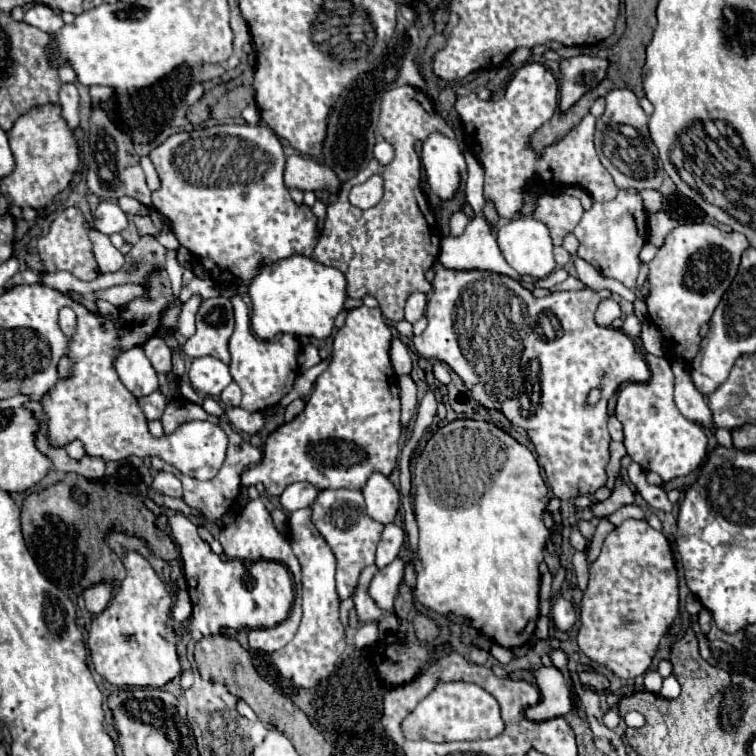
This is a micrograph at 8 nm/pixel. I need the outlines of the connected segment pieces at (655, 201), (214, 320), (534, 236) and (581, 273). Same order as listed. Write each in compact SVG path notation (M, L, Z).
M645 189L641 193L641 197L643 197L643 205L645 205L647 213L657 213L657 211L663 209L665 197L661 195L661 191L657 191L657 189Z
M211 297L205 299L197 313L197 333L187 339L183 351L189 357L205 357L213 355L223 363L231 361L229 355L229 339L235 329L233 307L227 297Z
M519 217L509 221L497 231L497 243L501 253L505 255L507 263L519 273L519 275L531 275L533 279L543 279L551 271L557 269L557 263L553 259L553 243L551 243L551 233L547 225L541 221L535 221L533 217Z
M575 261L575 267L577 270L578 279L584 285L591 287L591 289L595 289L595 291L607 289L607 287L605 287L605 283L607 283L609 279L601 277L592 265L587 265L585 261Z

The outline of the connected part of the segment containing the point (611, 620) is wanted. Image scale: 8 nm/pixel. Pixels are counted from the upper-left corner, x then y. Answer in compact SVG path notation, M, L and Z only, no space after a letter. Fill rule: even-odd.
M627 519L613 529L595 563L589 567L589 585L581 599L581 629L577 643L595 663L605 665L621 679L647 673L661 637L679 613L679 575L669 539L647 525Z

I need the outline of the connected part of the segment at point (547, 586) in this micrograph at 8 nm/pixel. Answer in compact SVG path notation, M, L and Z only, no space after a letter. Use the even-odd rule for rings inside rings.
M549 571L541 576L539 596L541 601L548 600L551 597L551 585L553 575Z

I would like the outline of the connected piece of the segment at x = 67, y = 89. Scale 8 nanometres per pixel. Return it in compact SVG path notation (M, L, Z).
M63 83L59 91L59 105L63 109L63 117L71 129L79 125L79 95L75 83Z

